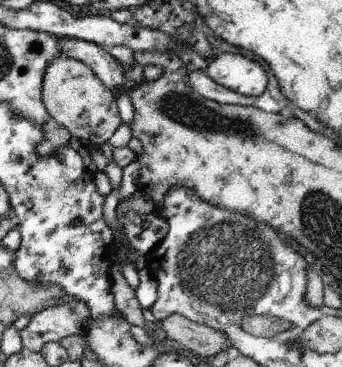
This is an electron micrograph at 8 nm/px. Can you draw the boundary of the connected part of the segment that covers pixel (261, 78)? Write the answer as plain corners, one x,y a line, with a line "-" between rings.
221,53
210,59
206,73
211,79
235,93
260,96
267,88
267,72
263,66
237,53

